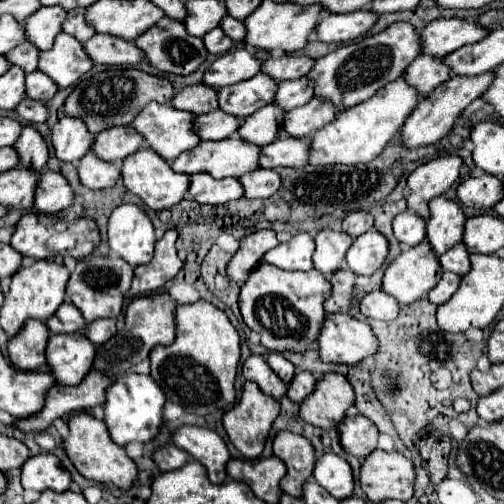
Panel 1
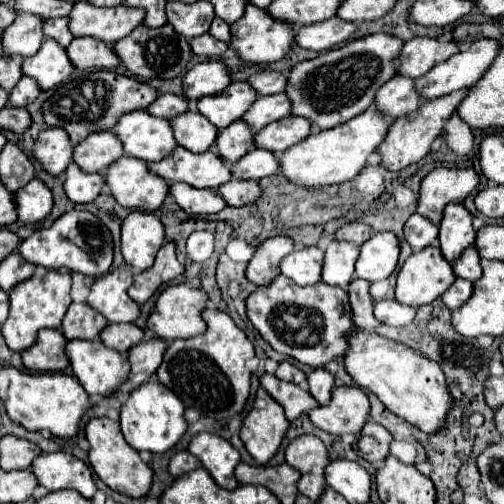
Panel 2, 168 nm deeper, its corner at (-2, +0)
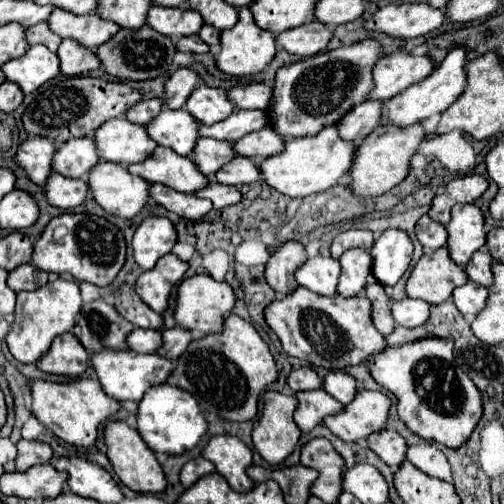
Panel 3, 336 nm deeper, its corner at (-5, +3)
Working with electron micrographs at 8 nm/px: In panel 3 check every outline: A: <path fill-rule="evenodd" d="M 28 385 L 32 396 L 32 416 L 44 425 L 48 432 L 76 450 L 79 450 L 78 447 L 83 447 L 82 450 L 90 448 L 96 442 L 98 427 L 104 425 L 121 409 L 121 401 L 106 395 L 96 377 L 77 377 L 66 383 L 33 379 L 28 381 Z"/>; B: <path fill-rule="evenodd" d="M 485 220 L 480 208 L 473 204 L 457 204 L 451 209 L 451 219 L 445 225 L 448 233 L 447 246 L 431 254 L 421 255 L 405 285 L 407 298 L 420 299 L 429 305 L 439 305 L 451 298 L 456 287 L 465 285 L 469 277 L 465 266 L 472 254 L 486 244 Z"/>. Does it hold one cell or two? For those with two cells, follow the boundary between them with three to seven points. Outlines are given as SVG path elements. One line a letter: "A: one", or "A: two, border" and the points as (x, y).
A: one
B: two, border (447, 246), (449, 256), (464, 268)

